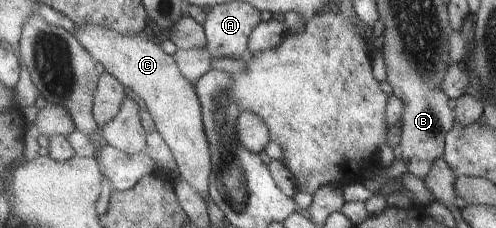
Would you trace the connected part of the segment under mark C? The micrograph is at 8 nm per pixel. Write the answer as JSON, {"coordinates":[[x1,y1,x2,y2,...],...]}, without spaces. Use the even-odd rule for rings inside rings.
{"coordinates":[[92,24,76,26,76,32,76,37,96,61,103,65,104,71,114,75,123,86,129,87,143,99,155,119,158,131,175,155,179,175,198,191,206,204,210,203,213,163,205,131,203,107,195,86,183,74,175,56,171,56,161,45,150,41,143,34,127,36]]}

